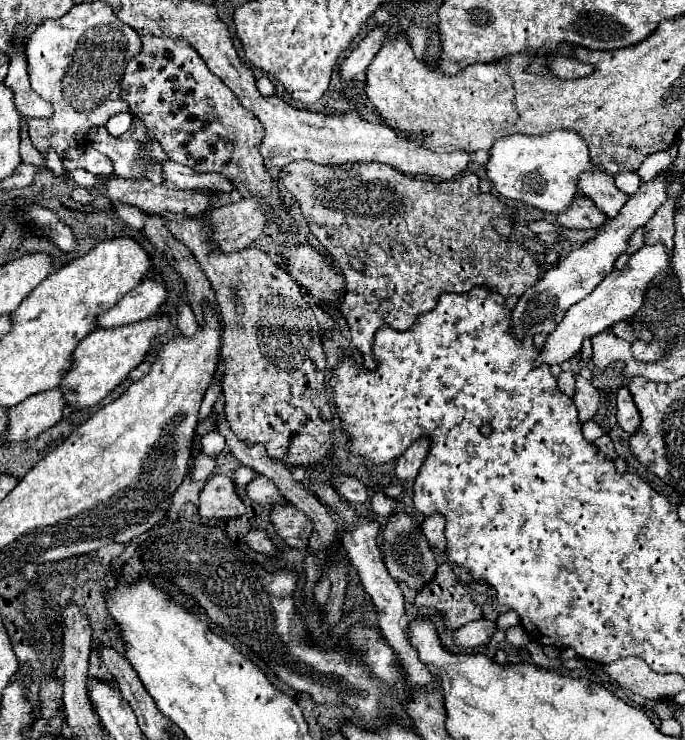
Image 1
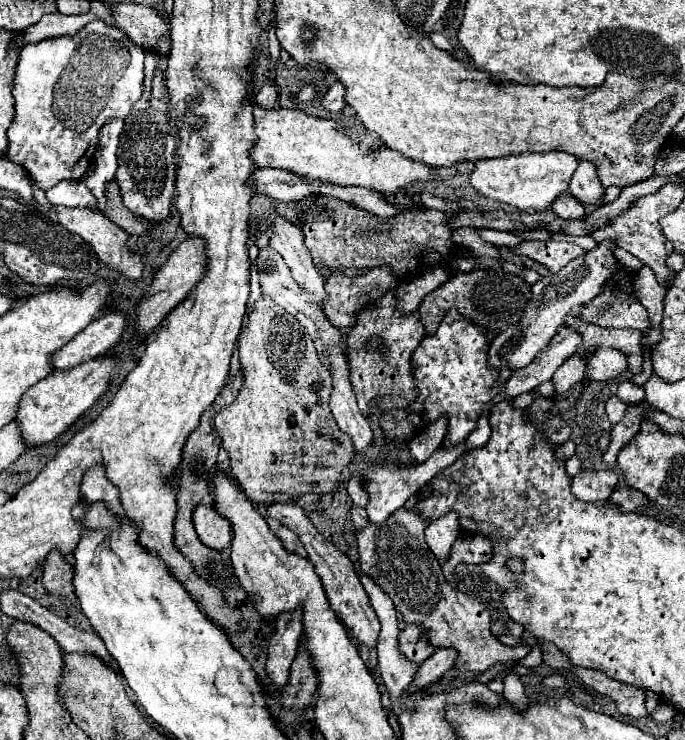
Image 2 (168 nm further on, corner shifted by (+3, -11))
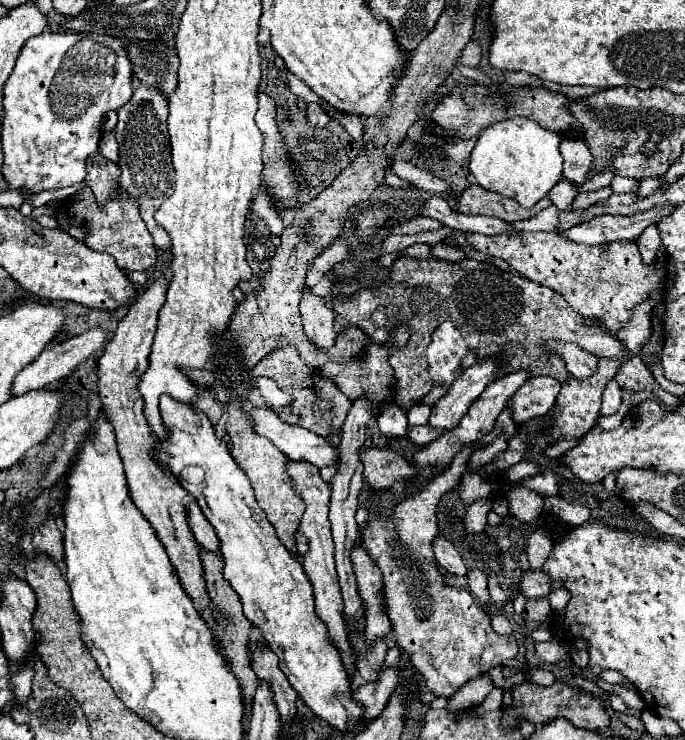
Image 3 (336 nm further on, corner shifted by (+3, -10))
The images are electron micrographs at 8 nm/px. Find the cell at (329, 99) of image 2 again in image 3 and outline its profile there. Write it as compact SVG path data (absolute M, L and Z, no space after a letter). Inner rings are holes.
M311 102L311 104L307 106L307 122L309 122L311 126L315 126L315 128L325 128L329 120L331 120L331 118L325 114L325 110L323 110L317 102Z

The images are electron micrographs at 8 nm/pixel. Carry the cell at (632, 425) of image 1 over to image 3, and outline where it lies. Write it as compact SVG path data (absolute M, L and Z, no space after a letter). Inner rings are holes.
M611 378L607 382L605 392L603 392L603 404L601 404L599 414L601 416L611 416L611 414L615 414L619 410L619 406L621 406L621 386L617 384L615 378Z

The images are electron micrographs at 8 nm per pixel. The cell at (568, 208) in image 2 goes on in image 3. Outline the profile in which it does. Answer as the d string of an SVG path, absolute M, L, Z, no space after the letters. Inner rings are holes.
M565 178L559 180L549 192L551 202L563 212L571 212L571 202L575 200L575 196L577 196L577 186L571 180L565 180Z

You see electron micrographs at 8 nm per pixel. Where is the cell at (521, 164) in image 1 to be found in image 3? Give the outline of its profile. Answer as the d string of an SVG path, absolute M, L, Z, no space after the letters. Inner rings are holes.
M527 116L507 118L495 122L493 126L485 128L483 134L479 134L475 148L471 150L469 172L475 176L481 188L513 198L521 206L531 208L563 178L559 142L559 134L541 128Z

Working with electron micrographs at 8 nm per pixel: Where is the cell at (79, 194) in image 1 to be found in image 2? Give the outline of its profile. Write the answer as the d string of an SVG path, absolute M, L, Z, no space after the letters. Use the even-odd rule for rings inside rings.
M55 207L55 211L59 215L59 223L69 231L79 233L91 245L91 249L95 251L99 261L107 263L113 269L119 269L129 279L141 277L141 273L143 273L143 257L129 251L129 245L127 245L129 235L123 229L117 229L99 209L91 209L91 207Z

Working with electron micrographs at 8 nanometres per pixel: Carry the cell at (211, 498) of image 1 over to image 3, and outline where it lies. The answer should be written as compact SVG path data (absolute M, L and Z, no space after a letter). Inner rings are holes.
M195 500L189 502L187 522L189 522L189 528L193 530L197 542L199 542L205 550L209 550L209 552L219 552L219 538L215 538L213 526L203 518L203 512L199 510L199 506L197 506Z

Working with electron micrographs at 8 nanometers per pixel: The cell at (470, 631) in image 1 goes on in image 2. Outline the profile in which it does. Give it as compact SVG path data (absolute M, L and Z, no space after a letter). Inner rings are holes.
M447 647L437 649L423 665L419 665L419 671L417 671L417 677L411 685L411 691L421 689L421 687L429 687L429 683L437 681L443 673L453 669L457 659L459 659L459 653L455 649L447 649Z

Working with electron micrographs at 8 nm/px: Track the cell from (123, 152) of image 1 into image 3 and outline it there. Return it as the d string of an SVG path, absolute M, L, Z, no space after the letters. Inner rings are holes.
M133 86L135 92L131 100L117 110L119 122L115 128L115 136L119 142L119 168L121 178L119 184L129 194L139 198L139 214L147 224L147 230L153 236L153 244L157 250L169 250L171 242L167 234L155 226L155 210L169 198L175 182L175 170L171 166L171 152L167 142L167 98L159 94L159 90L147 90L147 86Z

